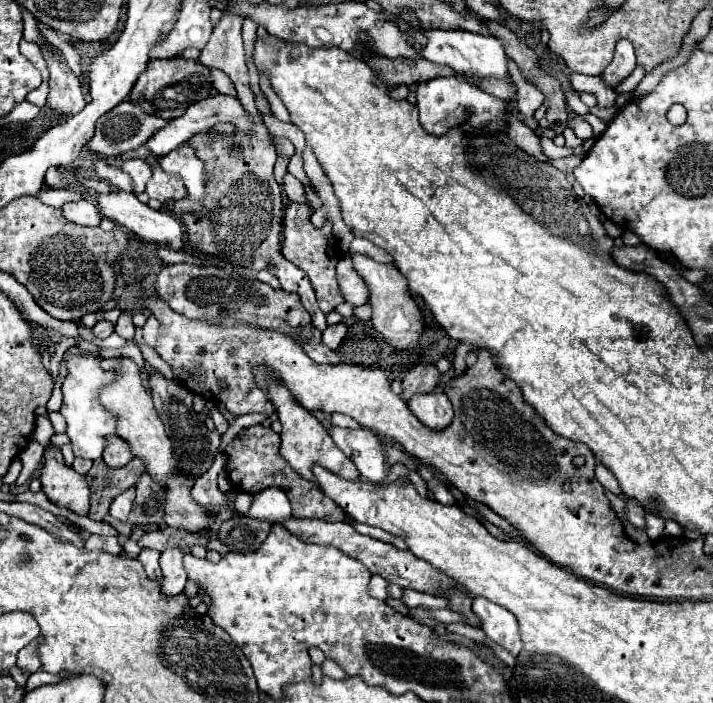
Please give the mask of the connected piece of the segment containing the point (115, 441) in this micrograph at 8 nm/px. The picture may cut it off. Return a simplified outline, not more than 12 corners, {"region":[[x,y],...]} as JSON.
{"region":[[110,437],[102,459],[118,469],[132,461],[130,445]]}

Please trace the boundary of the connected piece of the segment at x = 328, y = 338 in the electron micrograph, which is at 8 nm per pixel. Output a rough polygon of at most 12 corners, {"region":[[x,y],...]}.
{"region":[[344,323],[326,327],[322,343],[336,349],[346,335]]}

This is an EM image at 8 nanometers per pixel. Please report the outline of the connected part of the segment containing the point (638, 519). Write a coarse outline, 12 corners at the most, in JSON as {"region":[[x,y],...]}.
{"region":[[626,503],[626,517],[634,527],[646,529],[642,505]]}

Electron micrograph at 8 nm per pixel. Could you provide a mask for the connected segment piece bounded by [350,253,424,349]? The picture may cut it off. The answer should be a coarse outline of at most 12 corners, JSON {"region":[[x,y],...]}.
{"region":[[350,253],[370,289],[372,325],[396,349],[412,349],[422,315],[402,273]]}

